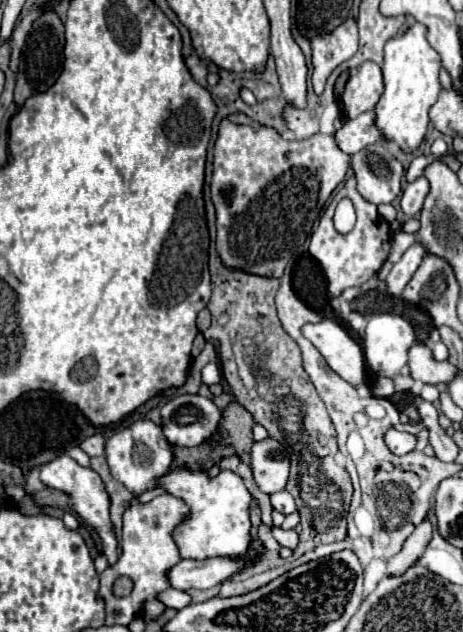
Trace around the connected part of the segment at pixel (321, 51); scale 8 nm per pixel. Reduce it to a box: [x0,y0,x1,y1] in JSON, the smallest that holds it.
[312,19,358,95]

